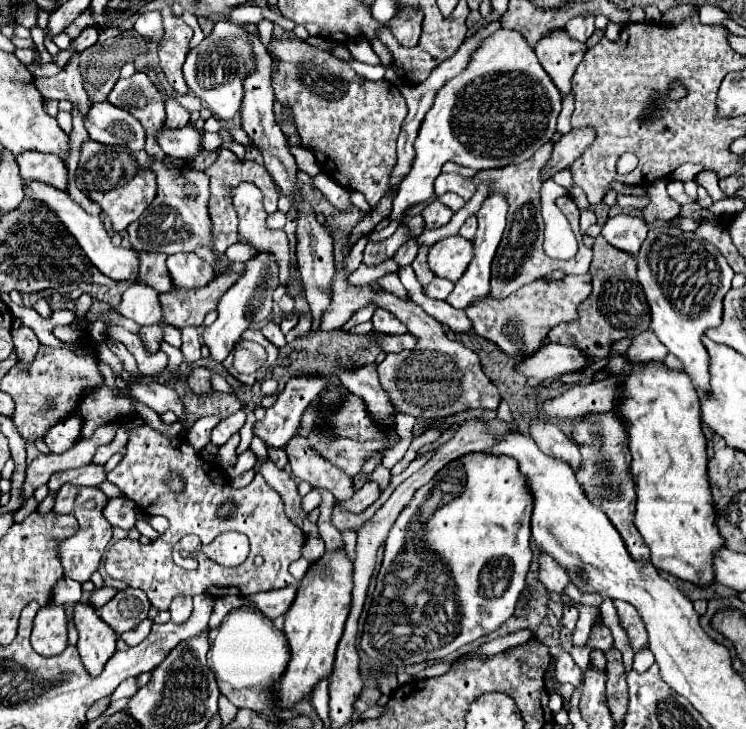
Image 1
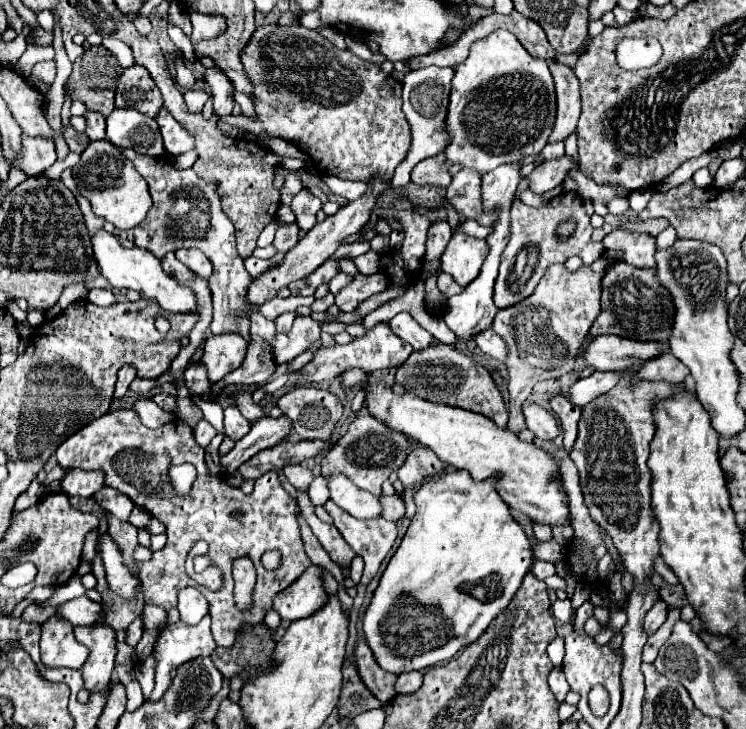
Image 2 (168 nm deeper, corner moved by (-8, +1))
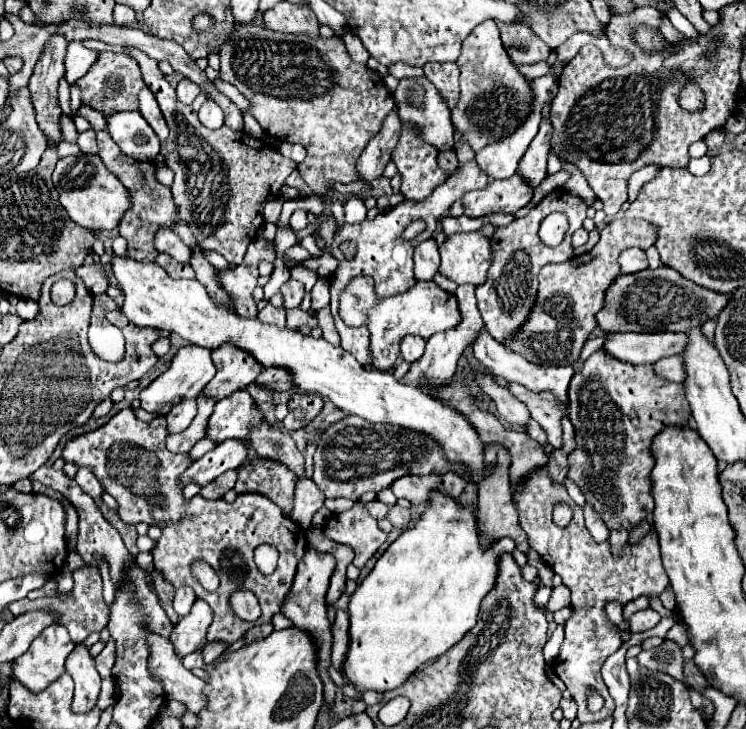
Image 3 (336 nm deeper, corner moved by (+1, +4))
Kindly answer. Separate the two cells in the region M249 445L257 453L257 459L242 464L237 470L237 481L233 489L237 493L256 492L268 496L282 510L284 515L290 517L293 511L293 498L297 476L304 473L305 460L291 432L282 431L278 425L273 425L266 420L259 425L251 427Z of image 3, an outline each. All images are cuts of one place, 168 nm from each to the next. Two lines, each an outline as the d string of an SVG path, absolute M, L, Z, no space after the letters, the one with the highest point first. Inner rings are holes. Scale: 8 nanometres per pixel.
M263 420L259 425L251 427L248 444L257 456L280 461L294 471L295 475L303 475L304 456L298 451L291 432L282 431L278 425Z
M257 456L256 460L242 464L237 470L237 481L233 489L239 494L265 494L280 507L284 515L290 517L296 481L297 475L288 466L280 461Z

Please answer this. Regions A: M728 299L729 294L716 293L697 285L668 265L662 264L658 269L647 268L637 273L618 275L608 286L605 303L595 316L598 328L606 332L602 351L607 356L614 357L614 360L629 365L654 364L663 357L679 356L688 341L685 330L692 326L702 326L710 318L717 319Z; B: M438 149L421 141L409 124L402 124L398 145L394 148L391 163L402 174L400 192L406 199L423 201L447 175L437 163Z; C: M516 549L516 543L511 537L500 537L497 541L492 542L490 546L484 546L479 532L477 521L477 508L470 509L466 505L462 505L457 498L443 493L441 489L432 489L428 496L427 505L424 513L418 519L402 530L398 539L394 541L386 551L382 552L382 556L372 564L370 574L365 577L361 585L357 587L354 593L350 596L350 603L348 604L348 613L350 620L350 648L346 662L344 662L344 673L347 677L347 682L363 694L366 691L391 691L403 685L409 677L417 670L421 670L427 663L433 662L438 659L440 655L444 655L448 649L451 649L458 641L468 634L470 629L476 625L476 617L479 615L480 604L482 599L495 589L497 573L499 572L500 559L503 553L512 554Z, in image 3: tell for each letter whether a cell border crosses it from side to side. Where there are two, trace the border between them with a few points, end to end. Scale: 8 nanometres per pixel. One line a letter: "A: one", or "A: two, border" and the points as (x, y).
A: two, border (606, 332), (645, 332), (684, 332)
B: one
C: one

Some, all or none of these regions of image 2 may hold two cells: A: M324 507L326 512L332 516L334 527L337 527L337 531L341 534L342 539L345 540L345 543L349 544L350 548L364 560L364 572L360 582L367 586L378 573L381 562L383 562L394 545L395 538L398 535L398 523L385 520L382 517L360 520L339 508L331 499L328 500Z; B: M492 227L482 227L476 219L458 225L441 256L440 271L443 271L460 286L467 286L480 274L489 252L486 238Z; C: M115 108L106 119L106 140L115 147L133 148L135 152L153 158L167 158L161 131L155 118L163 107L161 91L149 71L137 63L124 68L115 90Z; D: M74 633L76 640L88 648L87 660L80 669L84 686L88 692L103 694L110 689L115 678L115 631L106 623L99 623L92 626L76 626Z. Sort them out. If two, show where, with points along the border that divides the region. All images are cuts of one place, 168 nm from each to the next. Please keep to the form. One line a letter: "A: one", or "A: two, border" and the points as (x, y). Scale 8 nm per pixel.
A: one
B: two, border (456, 231), (464, 230), (470, 235), (485, 239)
C: two, border (115, 108), (132, 107), (142, 114), (154, 118)
D: one

